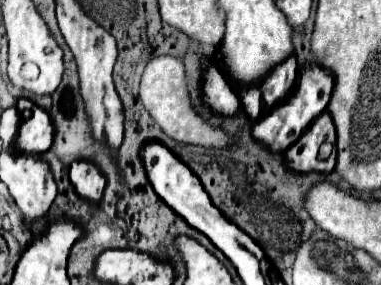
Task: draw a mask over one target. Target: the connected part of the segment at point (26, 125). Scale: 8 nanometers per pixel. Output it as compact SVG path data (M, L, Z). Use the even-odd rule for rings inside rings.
M31 107L31 117L23 121L19 137L17 137L17 149L23 153L45 153L53 145L55 137L55 125L51 115L39 107Z

